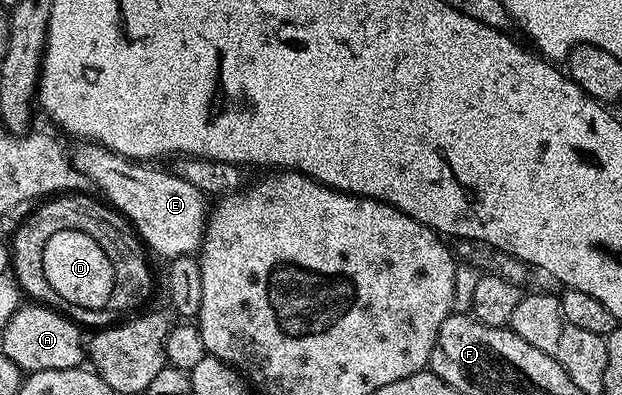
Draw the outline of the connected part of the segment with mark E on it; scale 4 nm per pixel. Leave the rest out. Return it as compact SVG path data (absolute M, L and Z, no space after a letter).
M84 142L79 147L74 155L77 171L90 178L99 191L108 195L107 203L127 218L128 223L136 229L136 235L153 253L156 251L163 258L171 258L190 256L199 249L210 211L205 193L190 186L190 182L176 175L175 171L163 172L156 168L160 166L128 160L109 148L101 148L99 144Z

